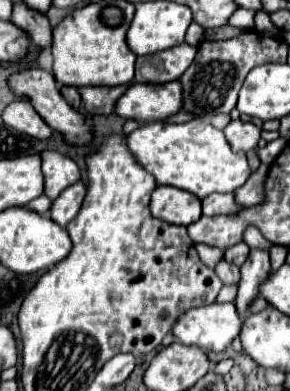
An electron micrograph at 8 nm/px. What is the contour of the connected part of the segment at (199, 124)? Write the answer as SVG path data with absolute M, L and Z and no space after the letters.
M193 118L183 124L145 122L127 134L127 146L133 158L155 176L157 184L169 184L187 190L197 198L205 198L211 192L233 192L251 174L245 154L233 152L225 140L225 134L203 118Z

